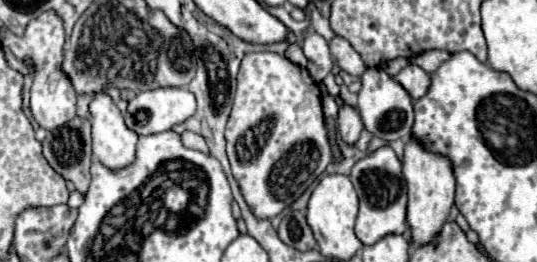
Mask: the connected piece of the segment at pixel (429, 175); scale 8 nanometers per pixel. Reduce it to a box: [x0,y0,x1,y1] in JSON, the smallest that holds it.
[403,138,455,246]

